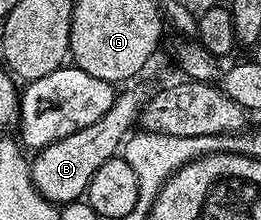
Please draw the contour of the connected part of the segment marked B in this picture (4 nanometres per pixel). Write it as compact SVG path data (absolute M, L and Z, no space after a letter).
M132 90L126 91L125 94L123 91L112 105L110 112L102 116L102 120L35 151L30 162L32 189L45 201L53 204L67 204L83 199L87 195L88 185L94 172L98 172L98 168L109 165L115 159L112 158L115 154L117 157L118 151L133 129L132 122L134 126L141 109L142 98Z

